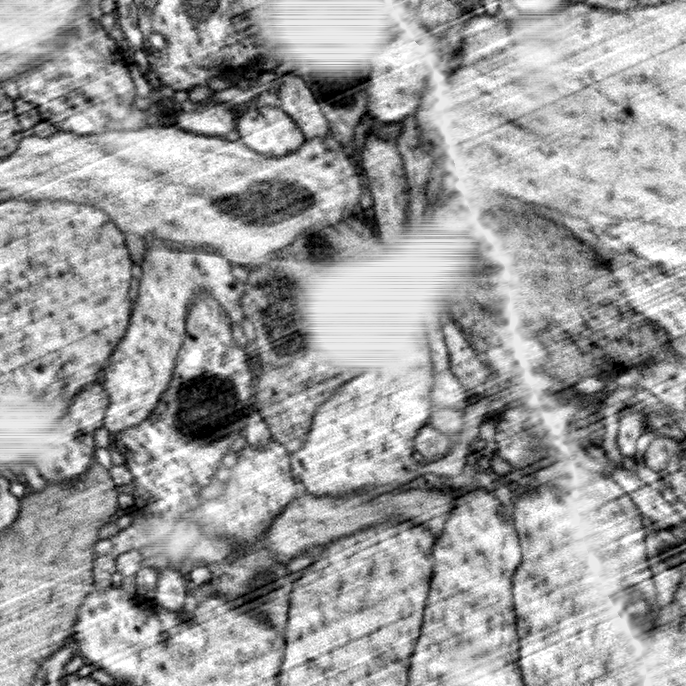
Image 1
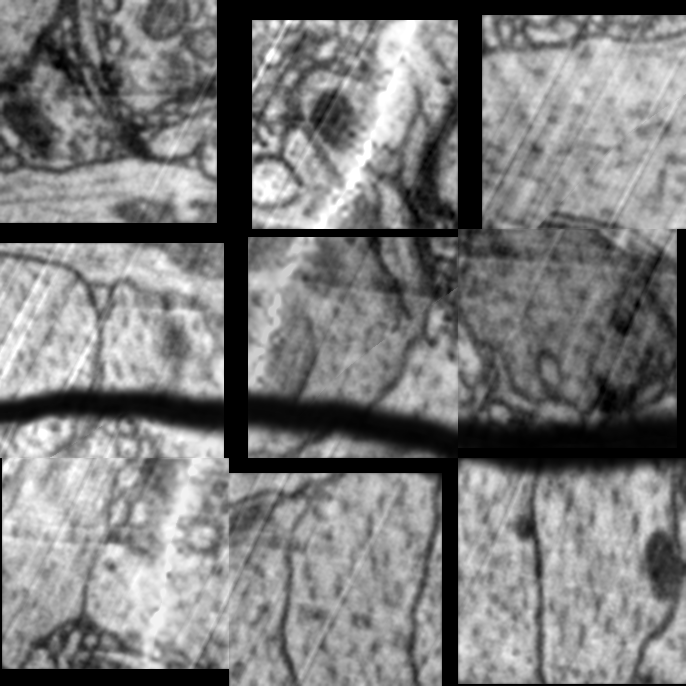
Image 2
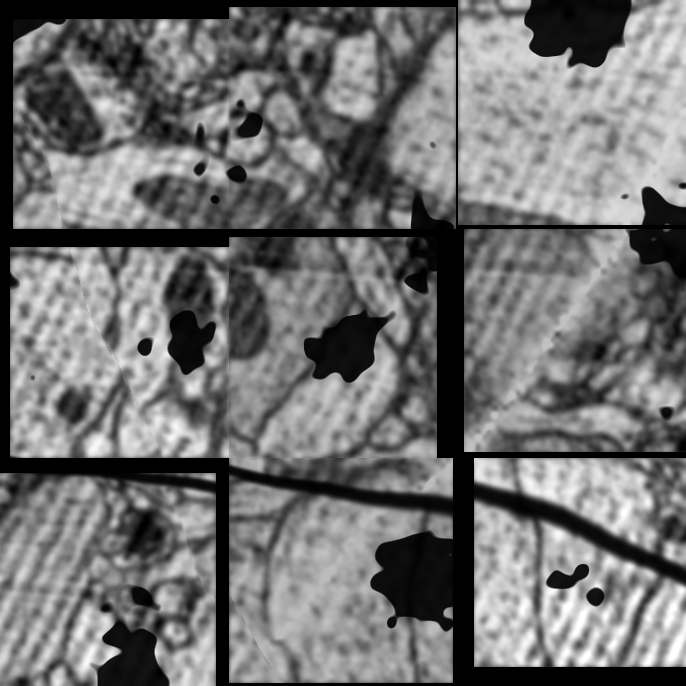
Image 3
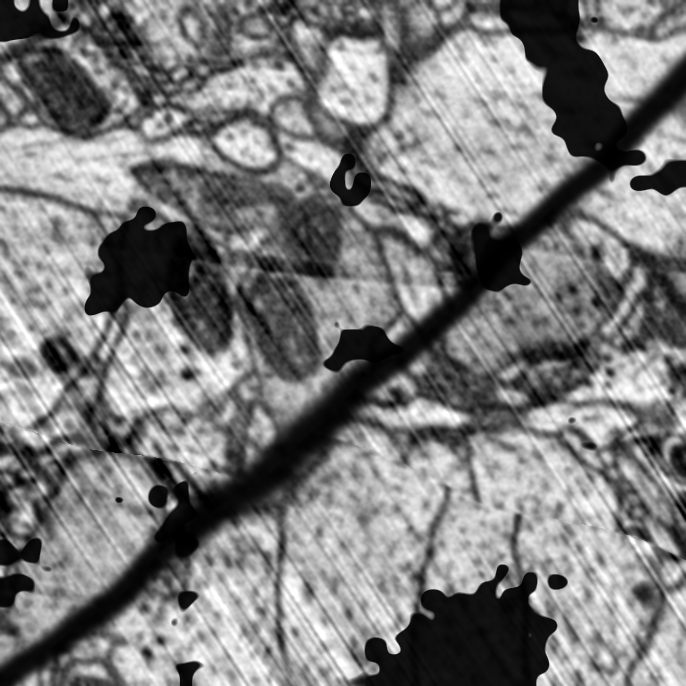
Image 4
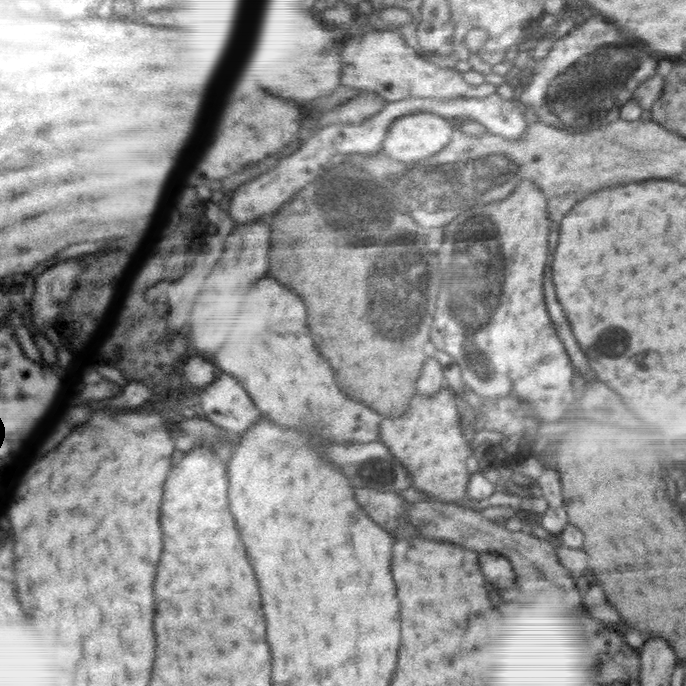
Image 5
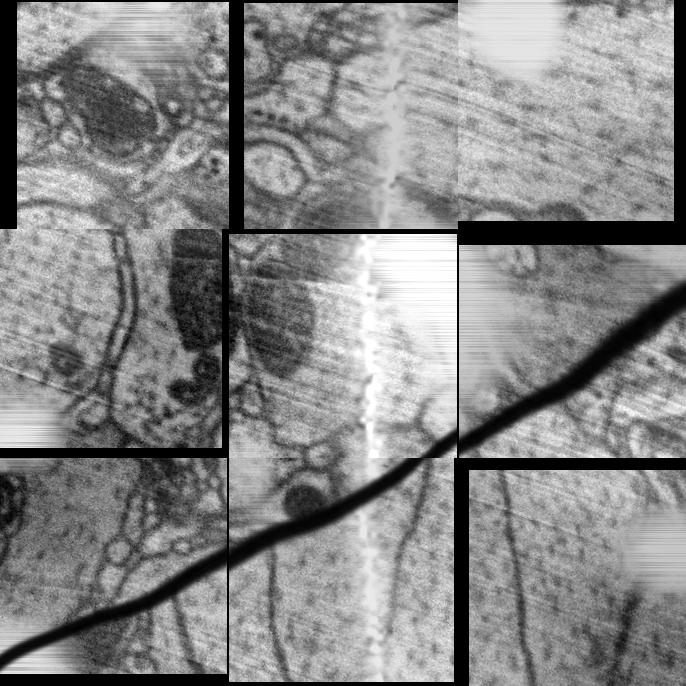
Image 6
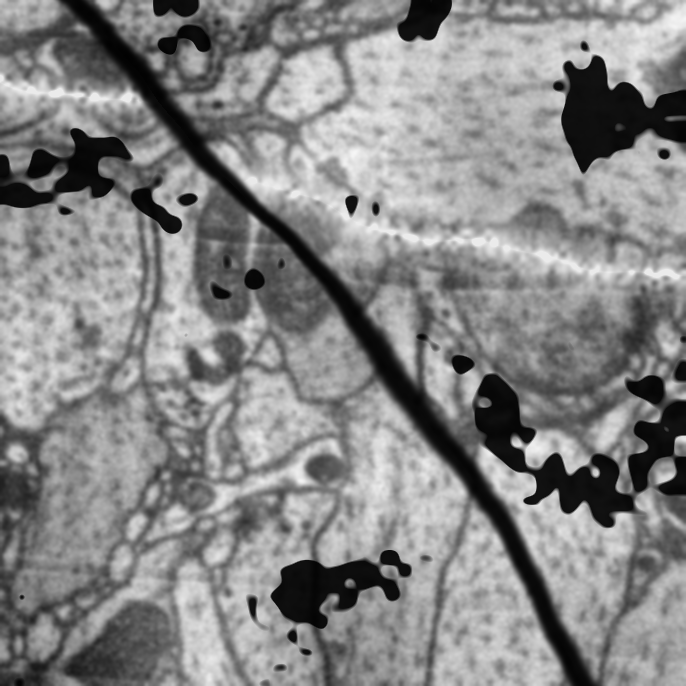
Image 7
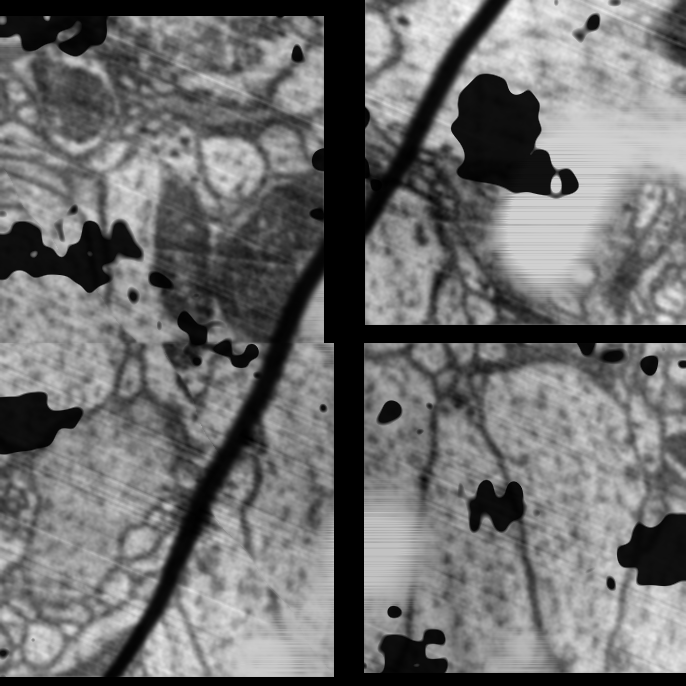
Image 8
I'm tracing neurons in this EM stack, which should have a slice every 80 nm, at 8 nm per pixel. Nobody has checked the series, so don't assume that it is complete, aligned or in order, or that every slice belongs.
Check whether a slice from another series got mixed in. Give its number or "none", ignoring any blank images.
none

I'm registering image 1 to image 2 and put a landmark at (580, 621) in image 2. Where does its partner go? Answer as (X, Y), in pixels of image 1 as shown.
(562, 669)

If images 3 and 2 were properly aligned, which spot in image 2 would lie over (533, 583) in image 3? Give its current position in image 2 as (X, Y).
(534, 614)

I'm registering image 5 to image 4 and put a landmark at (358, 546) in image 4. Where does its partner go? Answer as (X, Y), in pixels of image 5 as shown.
(317, 564)

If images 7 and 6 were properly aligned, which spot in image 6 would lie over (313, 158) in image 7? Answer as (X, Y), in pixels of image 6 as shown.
(370, 167)

